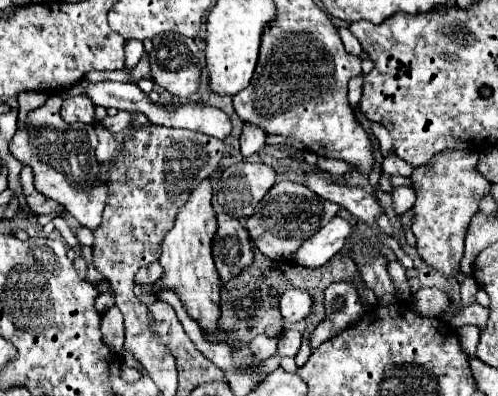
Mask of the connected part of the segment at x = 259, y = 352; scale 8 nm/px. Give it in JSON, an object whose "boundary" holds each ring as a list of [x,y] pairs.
{"boundary":[[[257,335],[251,343],[249,343],[249,353],[253,359],[267,359],[277,351],[277,337],[267,337],[267,335]]]}

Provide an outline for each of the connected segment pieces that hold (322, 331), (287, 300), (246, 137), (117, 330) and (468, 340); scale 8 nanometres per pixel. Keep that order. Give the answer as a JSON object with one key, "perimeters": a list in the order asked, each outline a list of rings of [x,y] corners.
{"perimeters":[[[[324,319],[314,330],[311,335],[312,351],[319,347],[326,340],[333,337],[332,325],[330,321]]],[[[293,287],[293,289],[287,289],[283,295],[281,295],[281,303],[279,303],[279,311],[283,315],[283,319],[287,319],[289,323],[293,321],[299,321],[299,319],[305,319],[309,309],[311,309],[311,297],[307,295],[305,289],[299,289],[299,287]]],[[[245,123],[243,133],[241,133],[241,155],[243,155],[243,159],[249,159],[257,151],[261,151],[263,145],[265,145],[265,133],[259,131],[257,127],[249,127]]],[[[111,307],[101,321],[101,333],[103,333],[103,341],[111,347],[111,351],[119,353],[123,349],[123,333],[125,333],[125,325],[123,325],[123,317],[121,311],[117,307]]],[[[467,325],[457,331],[459,341],[461,341],[461,349],[469,355],[475,357],[477,345],[479,345],[481,330],[473,325]]]]}

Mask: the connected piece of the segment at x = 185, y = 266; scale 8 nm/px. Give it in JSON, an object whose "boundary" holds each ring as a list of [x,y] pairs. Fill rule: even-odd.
{"boundary":[[[211,177],[203,179],[189,195],[187,203],[179,207],[175,223],[171,231],[167,231],[163,245],[161,245],[161,257],[159,263],[163,265],[165,273],[159,279],[161,287],[169,287],[175,293],[179,293],[183,305],[187,307],[187,313],[201,325],[201,329],[207,329],[211,335],[207,335],[207,341],[227,341],[225,335],[219,335],[217,319],[219,319],[219,289],[221,279],[215,271],[213,257],[211,257],[211,239],[217,231],[215,211],[211,207]]]}

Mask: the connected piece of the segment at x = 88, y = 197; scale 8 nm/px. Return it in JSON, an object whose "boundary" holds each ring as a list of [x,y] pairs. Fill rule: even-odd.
{"boundary":[[[49,97],[47,103],[35,111],[31,111],[27,115],[27,125],[19,127],[15,137],[11,139],[9,151],[11,155],[21,161],[23,165],[31,165],[33,167],[33,175],[35,175],[35,189],[51,199],[55,199],[57,203],[61,203],[81,225],[89,227],[91,231],[95,231],[101,225],[101,217],[103,217],[103,209],[107,205],[107,181],[103,181],[101,171],[99,171],[99,163],[95,159],[95,147],[97,147],[97,139],[95,139],[95,131],[93,125],[89,123],[63,123],[61,115],[61,97]]]}

